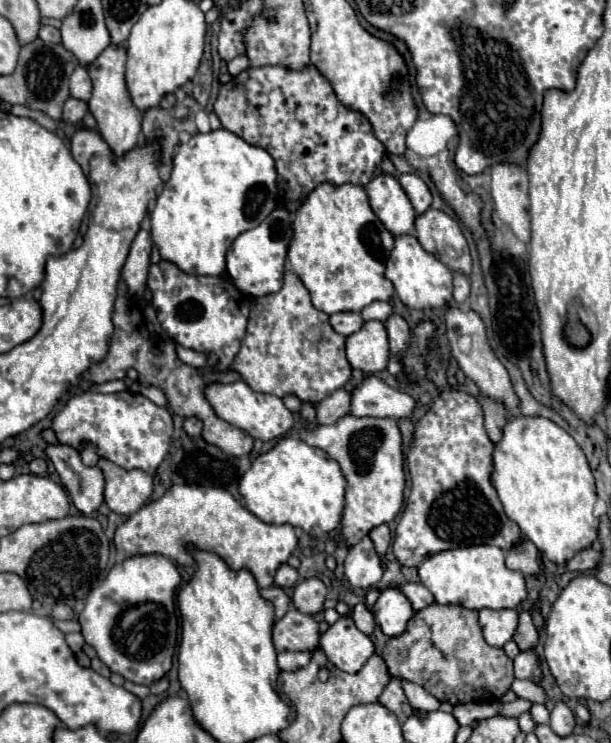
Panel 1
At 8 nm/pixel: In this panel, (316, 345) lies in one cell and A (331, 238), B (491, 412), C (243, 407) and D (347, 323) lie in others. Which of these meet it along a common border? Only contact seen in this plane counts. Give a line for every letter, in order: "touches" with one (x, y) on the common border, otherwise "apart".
A: touches (308, 292)
B: apart
C: touches (257, 390)
D: touches (334, 329)

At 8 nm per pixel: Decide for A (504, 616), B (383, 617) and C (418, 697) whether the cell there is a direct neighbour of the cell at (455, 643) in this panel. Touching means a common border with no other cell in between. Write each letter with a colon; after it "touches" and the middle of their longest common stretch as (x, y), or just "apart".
A: touches (483, 634)
B: touches (404, 629)
C: touches (423, 688)

